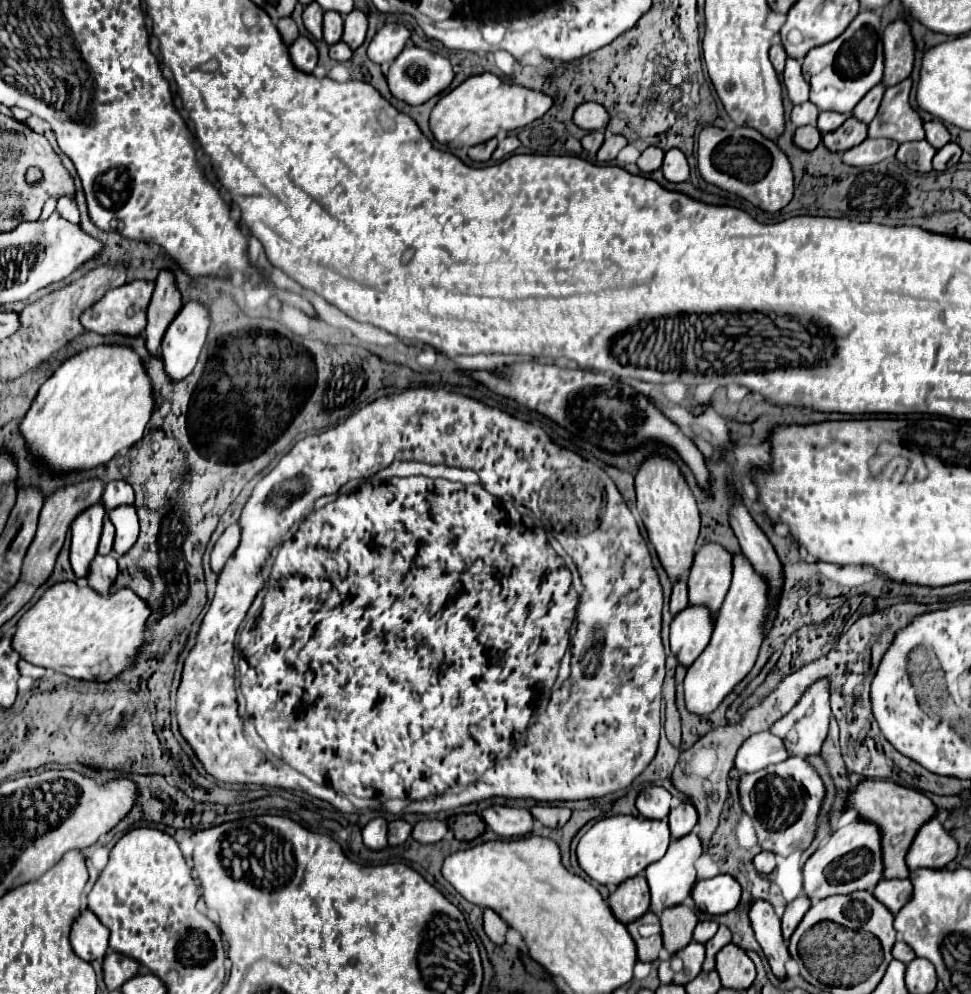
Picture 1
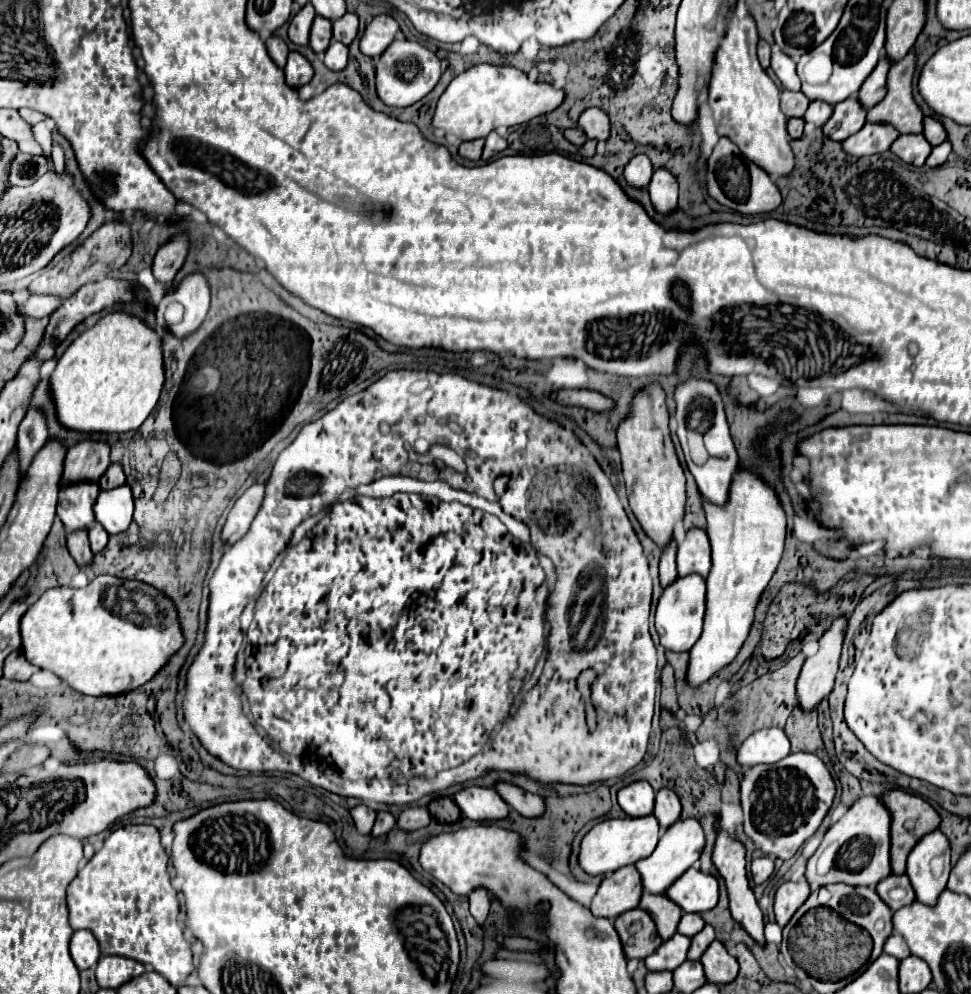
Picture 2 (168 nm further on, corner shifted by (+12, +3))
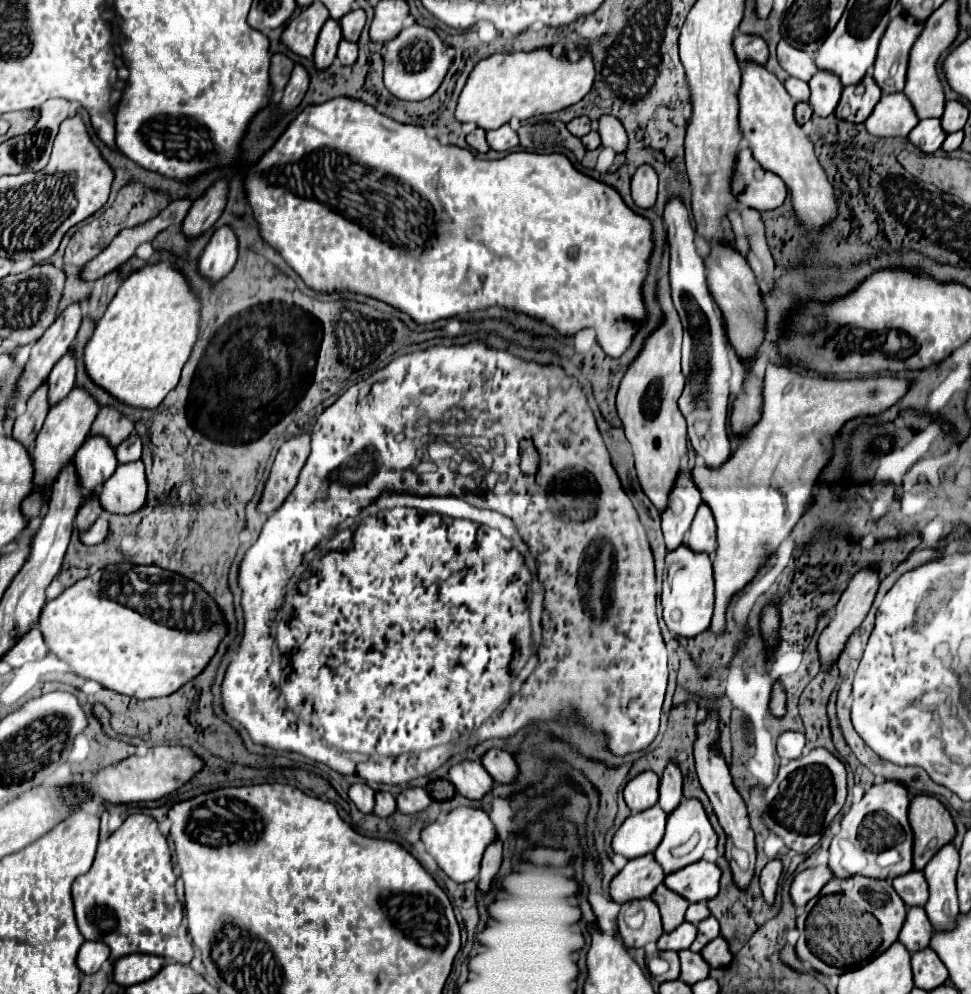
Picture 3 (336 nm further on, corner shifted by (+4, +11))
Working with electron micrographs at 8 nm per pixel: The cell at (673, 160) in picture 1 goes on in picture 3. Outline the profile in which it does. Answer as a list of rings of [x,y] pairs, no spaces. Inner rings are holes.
[[[668,200],[664,206],[664,222],[668,226],[672,302],[684,326],[682,374],[686,376],[686,388],[680,396],[680,412],[688,422],[688,438],[698,458],[708,468],[720,468],[732,454],[728,434],[728,378],[732,370],[724,344],[722,322],[716,314],[712,294],[708,292],[706,268],[694,246],[694,228],[690,226],[686,204],[680,200]]]

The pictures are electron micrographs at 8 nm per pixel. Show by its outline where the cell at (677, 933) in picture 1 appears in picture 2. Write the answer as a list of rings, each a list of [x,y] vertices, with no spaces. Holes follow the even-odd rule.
[[[644,892],[640,900],[640,908],[652,916],[662,940],[668,940],[670,936],[676,934],[678,922],[682,918],[682,908],[672,900],[668,900],[668,896]]]

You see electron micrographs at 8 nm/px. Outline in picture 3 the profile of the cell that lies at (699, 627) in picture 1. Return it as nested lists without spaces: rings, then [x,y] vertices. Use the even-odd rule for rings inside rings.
[[[682,544],[680,548],[676,548],[676,552],[668,552],[666,570],[672,564],[682,564],[682,566],[670,580],[664,580],[664,590],[662,590],[664,622],[672,634],[692,638],[710,626],[710,618],[712,618],[712,610],[714,610],[712,562],[710,562],[708,554],[692,552],[686,544]]]

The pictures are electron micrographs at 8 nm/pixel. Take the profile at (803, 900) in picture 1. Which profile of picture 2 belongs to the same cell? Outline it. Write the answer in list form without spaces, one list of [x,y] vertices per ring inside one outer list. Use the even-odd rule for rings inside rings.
[[[806,880],[800,882],[784,882],[774,896],[774,914],[780,926],[786,926],[794,912],[806,902],[810,896],[810,884]]]

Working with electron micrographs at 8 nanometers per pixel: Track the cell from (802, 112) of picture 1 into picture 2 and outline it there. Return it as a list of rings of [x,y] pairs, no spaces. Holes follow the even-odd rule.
[[[784,90],[780,94],[780,106],[782,106],[782,112],[786,114],[786,118],[802,118],[808,104],[810,104],[810,100],[802,92]]]

